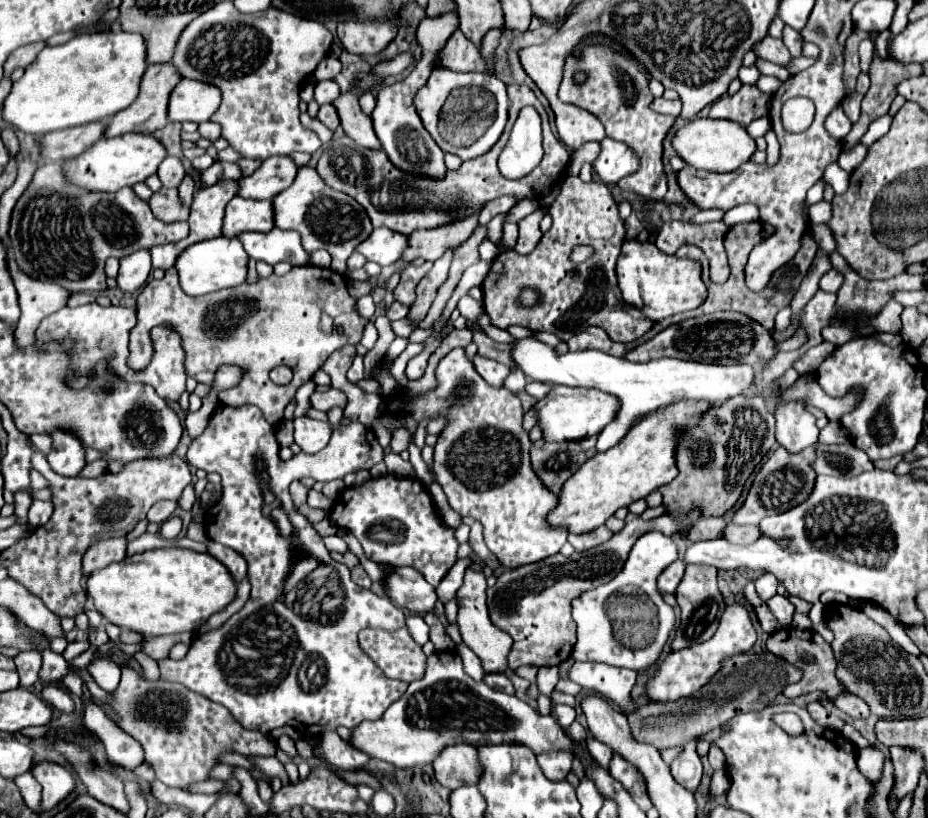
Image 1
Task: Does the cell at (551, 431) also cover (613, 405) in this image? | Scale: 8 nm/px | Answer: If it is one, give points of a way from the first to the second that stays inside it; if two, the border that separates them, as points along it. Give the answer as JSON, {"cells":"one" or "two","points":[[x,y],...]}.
{"cells":"one","points":[[581,413]]}

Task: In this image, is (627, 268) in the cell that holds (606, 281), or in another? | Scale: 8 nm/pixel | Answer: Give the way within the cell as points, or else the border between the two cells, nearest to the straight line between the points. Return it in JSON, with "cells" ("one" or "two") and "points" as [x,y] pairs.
{"cells":"two","points":[[627,239],[622,244],[620,256],[617,259],[616,276],[619,293],[625,304],[635,307],[648,320]]}

